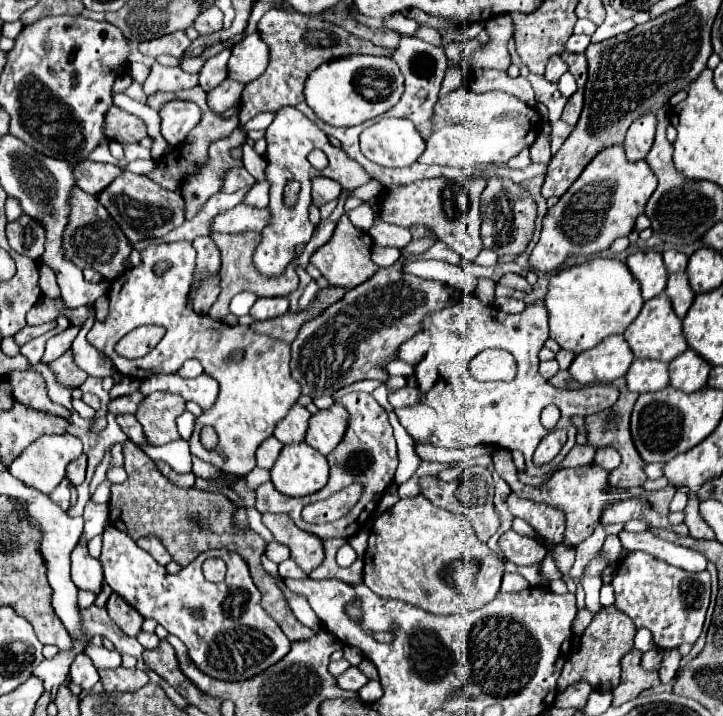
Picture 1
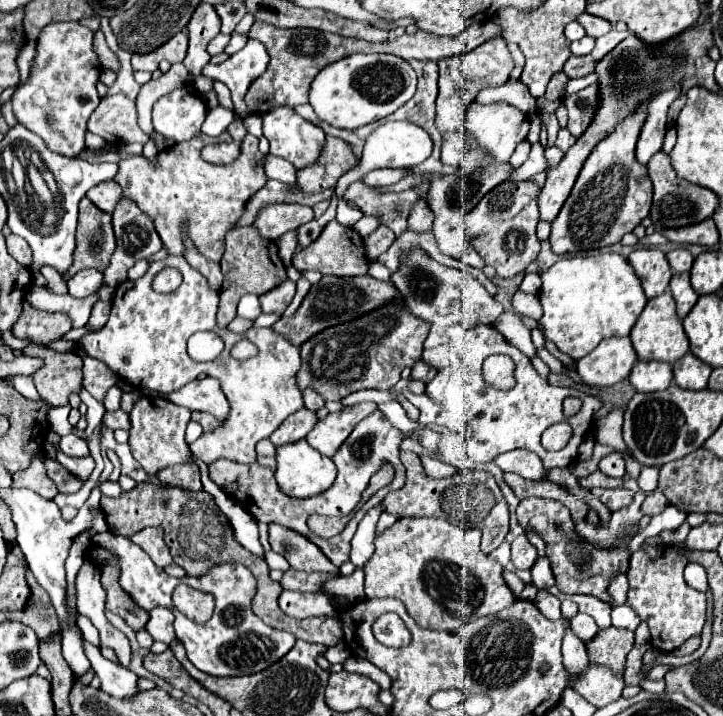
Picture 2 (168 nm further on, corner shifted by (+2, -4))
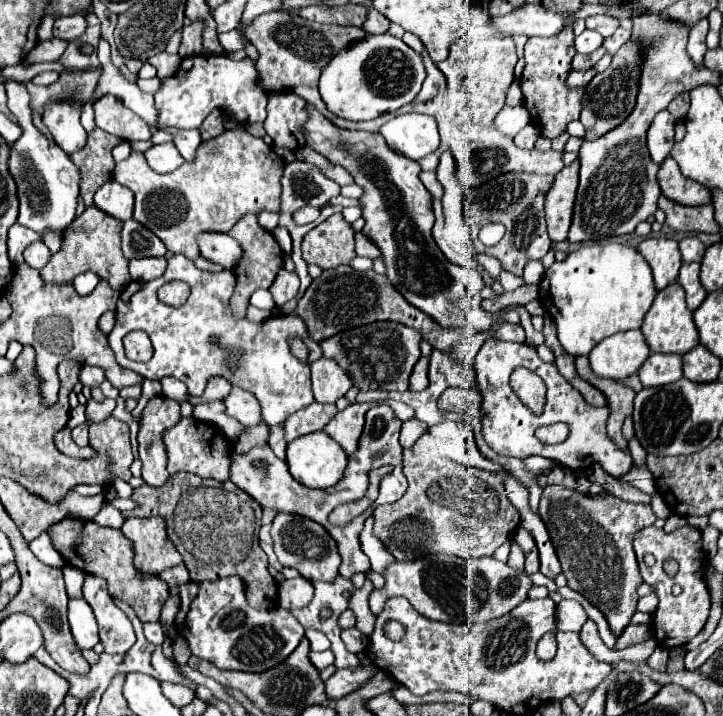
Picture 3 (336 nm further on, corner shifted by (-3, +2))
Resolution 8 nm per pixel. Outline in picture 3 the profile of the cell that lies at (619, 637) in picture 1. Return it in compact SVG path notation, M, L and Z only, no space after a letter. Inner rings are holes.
M628 625L616 639L616 649L624 649L630 645L636 645L644 639L652 637L652 627L650 625Z

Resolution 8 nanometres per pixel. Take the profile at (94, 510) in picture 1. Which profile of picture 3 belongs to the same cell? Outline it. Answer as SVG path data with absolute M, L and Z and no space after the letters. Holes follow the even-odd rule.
M78 597L68 601L68 621L70 621L74 641L82 651L92 649L100 641L94 613L84 599Z

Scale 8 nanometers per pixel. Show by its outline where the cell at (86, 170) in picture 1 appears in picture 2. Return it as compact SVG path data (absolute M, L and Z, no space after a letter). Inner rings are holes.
M103 181L99 185L95 185L93 189L89 189L87 197L105 213L113 213L115 205L121 201L123 191L115 181Z

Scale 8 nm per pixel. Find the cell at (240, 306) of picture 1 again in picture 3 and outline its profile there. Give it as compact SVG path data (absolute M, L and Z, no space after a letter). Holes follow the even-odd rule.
M258 289L252 297L250 297L250 305L258 307L258 309L264 309L264 311L272 311L274 309L274 301L272 301L272 295L268 289Z

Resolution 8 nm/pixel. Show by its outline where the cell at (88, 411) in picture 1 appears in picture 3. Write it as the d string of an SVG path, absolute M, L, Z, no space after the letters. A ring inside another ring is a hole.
M78 405L76 409L70 409L70 419L68 419L68 427L74 429L76 425L82 425L86 421L86 405Z

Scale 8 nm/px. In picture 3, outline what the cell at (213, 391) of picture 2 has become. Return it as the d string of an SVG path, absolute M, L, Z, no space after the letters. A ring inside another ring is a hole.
M232 387L230 395L224 397L222 403L226 405L226 413L230 417L234 417L236 421L240 421L244 427L252 427L252 425L262 423L260 405L252 393L248 393L240 387Z

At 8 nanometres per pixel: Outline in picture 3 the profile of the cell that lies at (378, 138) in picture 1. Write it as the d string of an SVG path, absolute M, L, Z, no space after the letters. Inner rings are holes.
M406 113L390 119L380 127L380 135L392 151L414 161L436 151L440 145L436 121L420 113Z

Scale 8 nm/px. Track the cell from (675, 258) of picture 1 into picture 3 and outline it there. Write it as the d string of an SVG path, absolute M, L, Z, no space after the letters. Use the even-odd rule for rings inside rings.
M686 237L680 241L680 253L682 253L682 261L692 263L692 261L700 261L704 255L704 245L696 239L696 237Z

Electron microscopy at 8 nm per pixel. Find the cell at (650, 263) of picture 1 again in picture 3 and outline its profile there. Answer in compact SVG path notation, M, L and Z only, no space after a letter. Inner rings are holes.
M648 237L638 245L638 251L648 261L658 291L676 281L682 259L680 259L678 243L674 239Z

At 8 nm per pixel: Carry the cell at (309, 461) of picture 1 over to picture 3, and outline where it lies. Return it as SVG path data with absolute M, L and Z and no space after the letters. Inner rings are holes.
M324 431L302 435L302 437L294 439L292 443L288 443L288 449L286 449L286 463L288 463L290 475L298 483L302 483L306 487L314 487L314 489L332 487L342 477L342 473L346 469L346 461L348 461L348 455Z

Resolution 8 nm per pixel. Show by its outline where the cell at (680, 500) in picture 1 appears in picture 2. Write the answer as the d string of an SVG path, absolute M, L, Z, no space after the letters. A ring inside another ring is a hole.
M669 505L663 513L655 515L655 517L651 519L651 523L649 523L637 537L639 537L641 541L645 541L645 539L649 539L649 537L659 535L659 533L665 531L665 529L679 529L679 527L685 523L685 519L687 519L687 513L683 513L683 511L677 509L675 505Z

